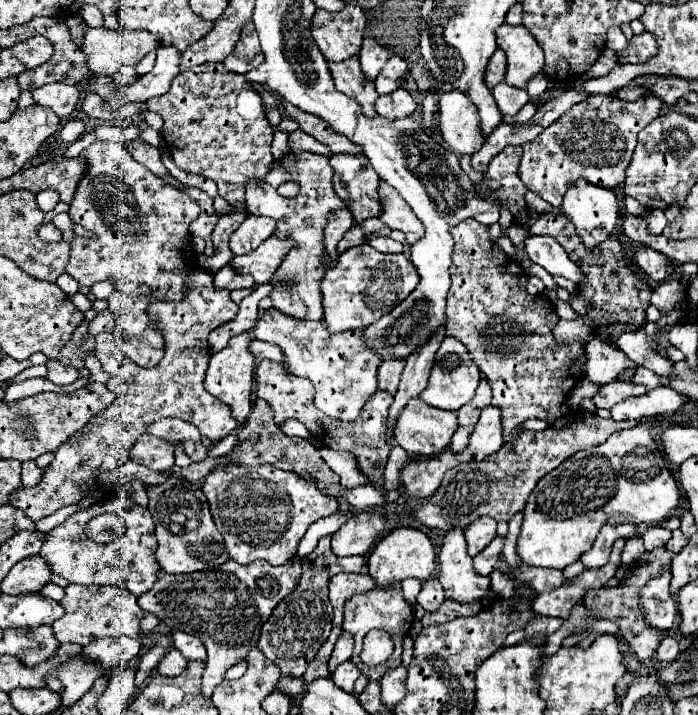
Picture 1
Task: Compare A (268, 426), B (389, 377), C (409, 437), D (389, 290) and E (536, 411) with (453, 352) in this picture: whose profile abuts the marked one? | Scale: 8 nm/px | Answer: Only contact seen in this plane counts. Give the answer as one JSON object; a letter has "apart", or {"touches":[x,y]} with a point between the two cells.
{"A":"apart","B":"apart","C":{"touches":[435,406]},"D":"apart","E":{"touches":[468,353]}}

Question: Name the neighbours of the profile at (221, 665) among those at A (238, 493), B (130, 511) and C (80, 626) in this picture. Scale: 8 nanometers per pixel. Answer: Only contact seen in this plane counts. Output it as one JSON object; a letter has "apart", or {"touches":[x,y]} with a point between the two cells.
{"A":{"touches":[255,560]},"B":{"touches":[150,589]},"C":{"touches":[139,606]}}

